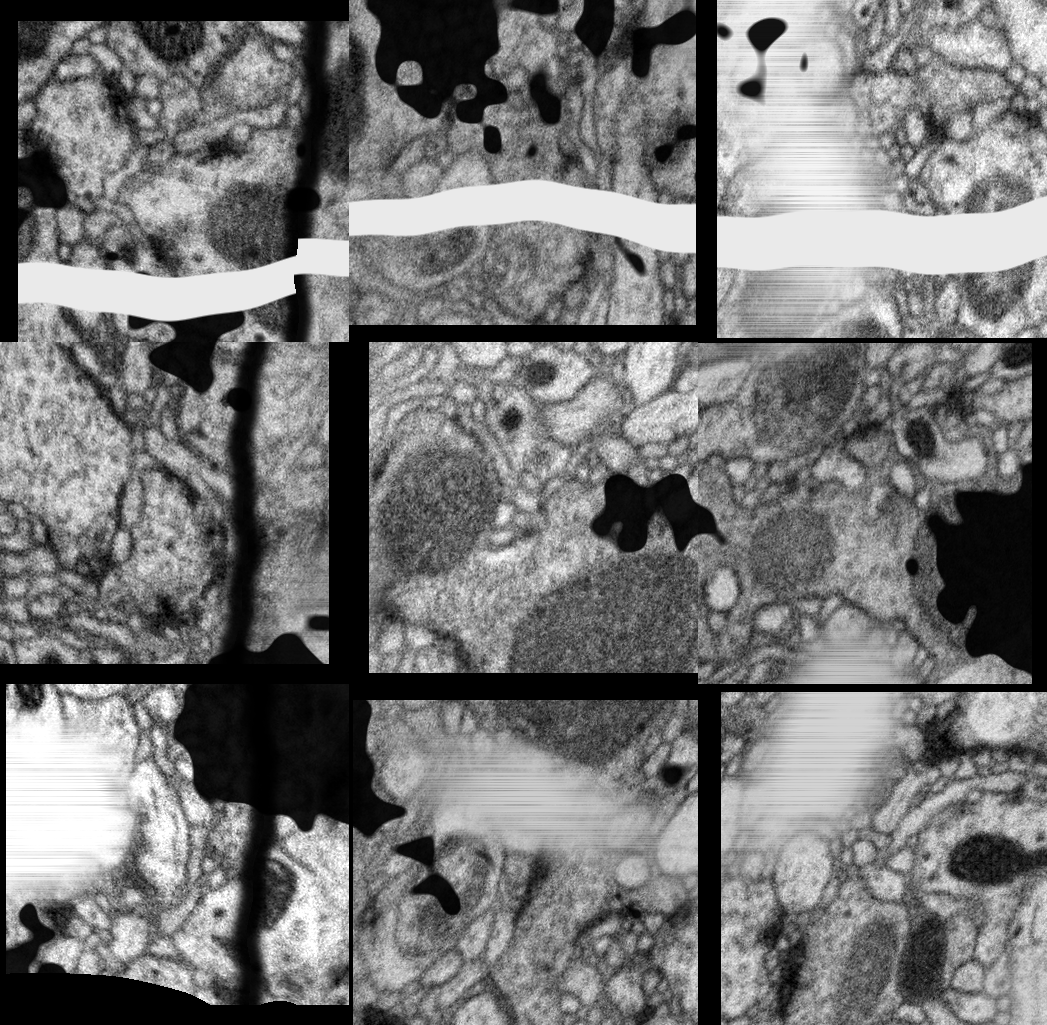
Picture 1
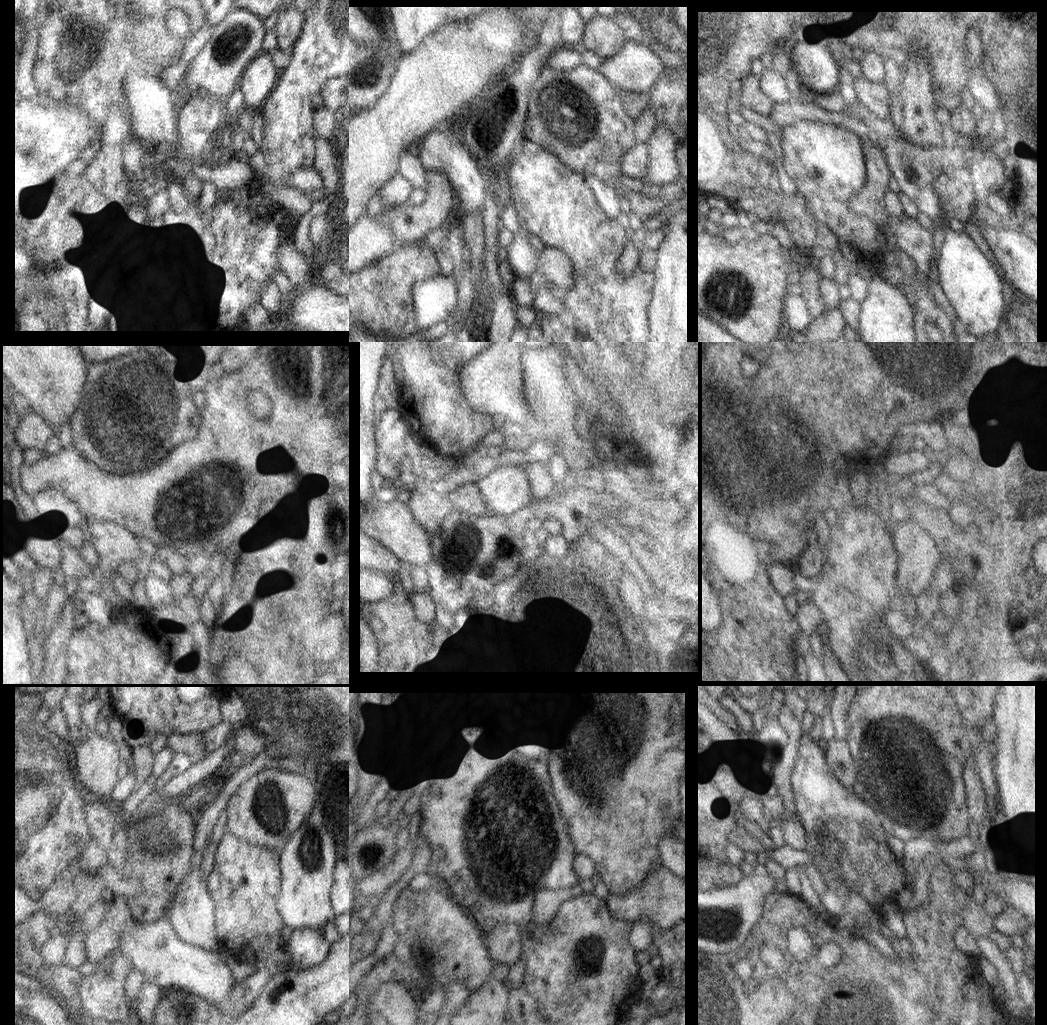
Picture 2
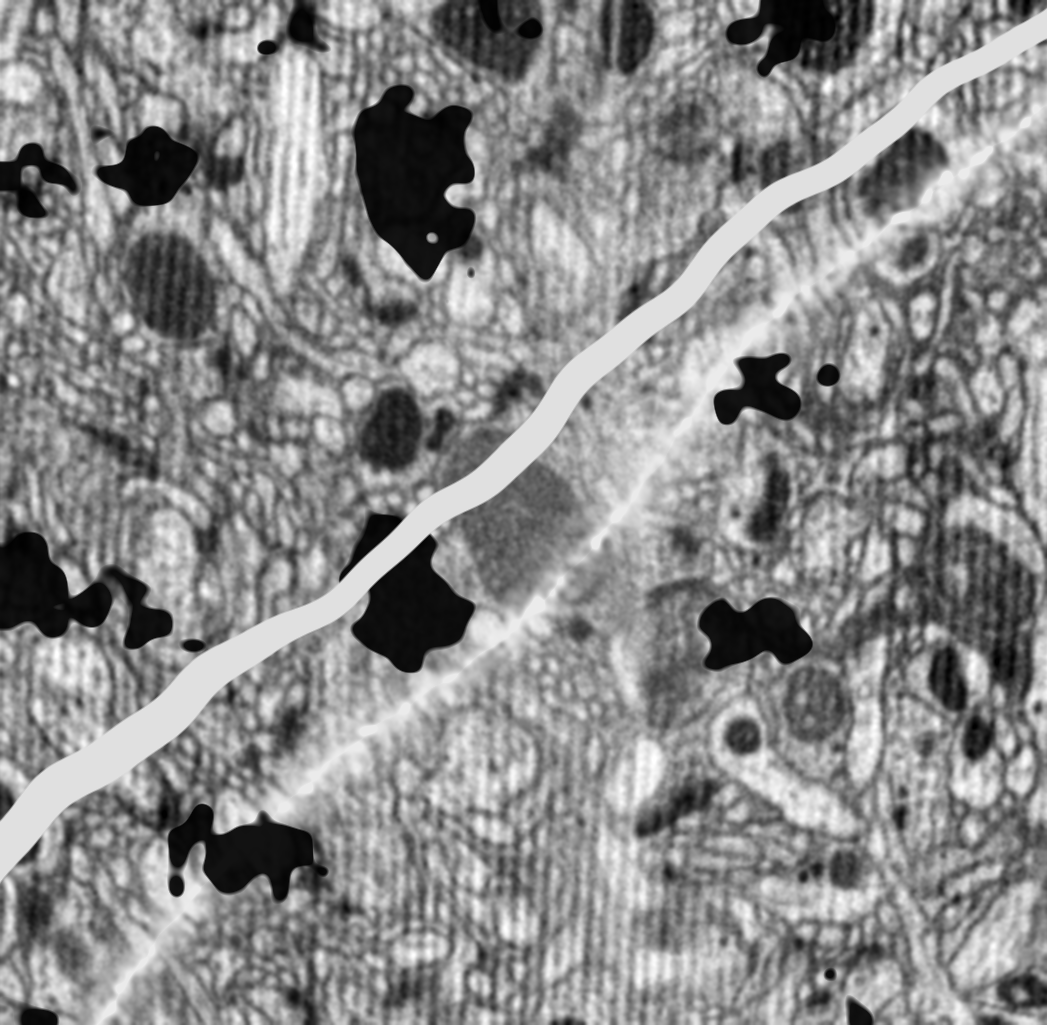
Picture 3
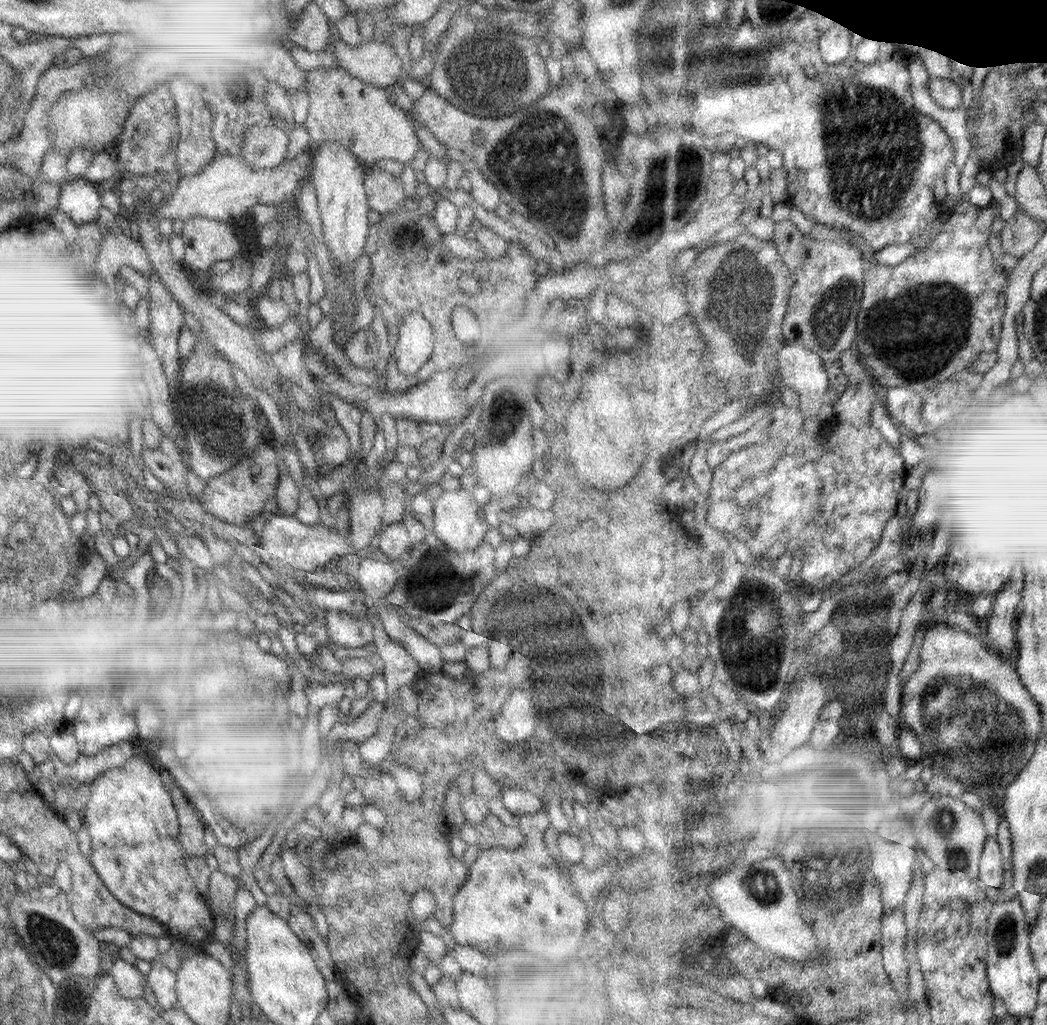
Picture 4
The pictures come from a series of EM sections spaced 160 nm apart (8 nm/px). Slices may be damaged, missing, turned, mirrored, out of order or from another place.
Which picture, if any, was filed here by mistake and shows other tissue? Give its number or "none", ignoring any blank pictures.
none

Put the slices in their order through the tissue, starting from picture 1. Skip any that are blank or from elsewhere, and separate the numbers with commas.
1, 2, 3, 4

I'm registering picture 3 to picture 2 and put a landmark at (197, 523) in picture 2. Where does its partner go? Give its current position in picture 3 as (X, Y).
(498, 38)

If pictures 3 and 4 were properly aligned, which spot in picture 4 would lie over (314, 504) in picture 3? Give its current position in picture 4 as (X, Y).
(391, 661)

